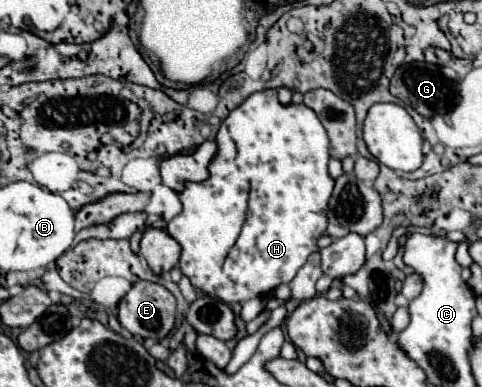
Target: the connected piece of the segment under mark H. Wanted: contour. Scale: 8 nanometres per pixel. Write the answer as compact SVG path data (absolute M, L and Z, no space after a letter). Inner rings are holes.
M263 90L251 94L223 120L217 144L219 152L208 167L209 178L205 182L187 182L183 192L178 194L183 202L183 212L167 224L167 234L179 242L179 268L195 288L213 294L227 304L243 304L249 298L267 296L283 282L289 284L307 256L317 250L317 240L327 228L327 202L335 184L327 172L329 138L311 108L305 104L281 106L275 90Z

